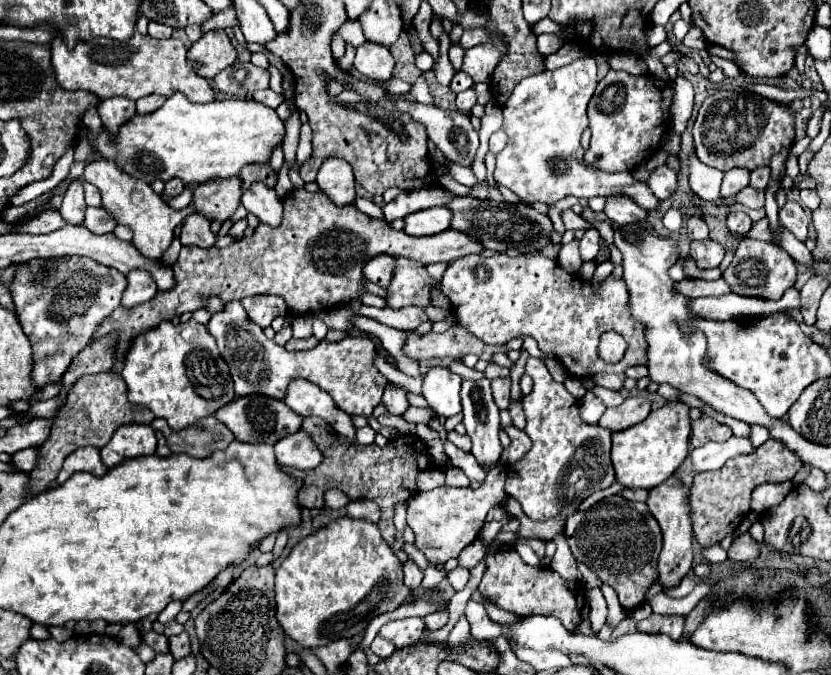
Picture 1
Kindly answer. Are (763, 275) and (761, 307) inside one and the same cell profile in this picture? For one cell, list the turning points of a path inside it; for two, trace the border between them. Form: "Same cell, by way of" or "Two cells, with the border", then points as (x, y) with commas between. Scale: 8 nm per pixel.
Two cells, with the border (731, 292), (743, 295), (744, 297), (759, 297), (777, 301), (783, 297), (783, 294), (788, 289), (795, 287)

